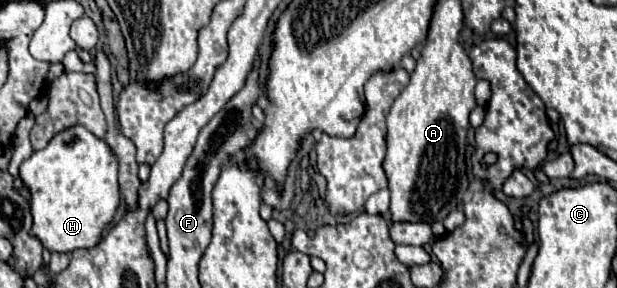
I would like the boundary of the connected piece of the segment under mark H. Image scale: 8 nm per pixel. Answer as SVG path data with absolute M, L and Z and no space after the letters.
M72 125L60 133L56 133L50 143L34 151L28 159L20 163L20 177L24 185L30 187L30 205L32 205L32 235L42 241L42 245L50 251L58 253L70 253L74 249L82 247L94 247L106 225L114 219L114 213L120 203L120 191L118 191L118 157L112 153L110 145L92 135L86 127Z

